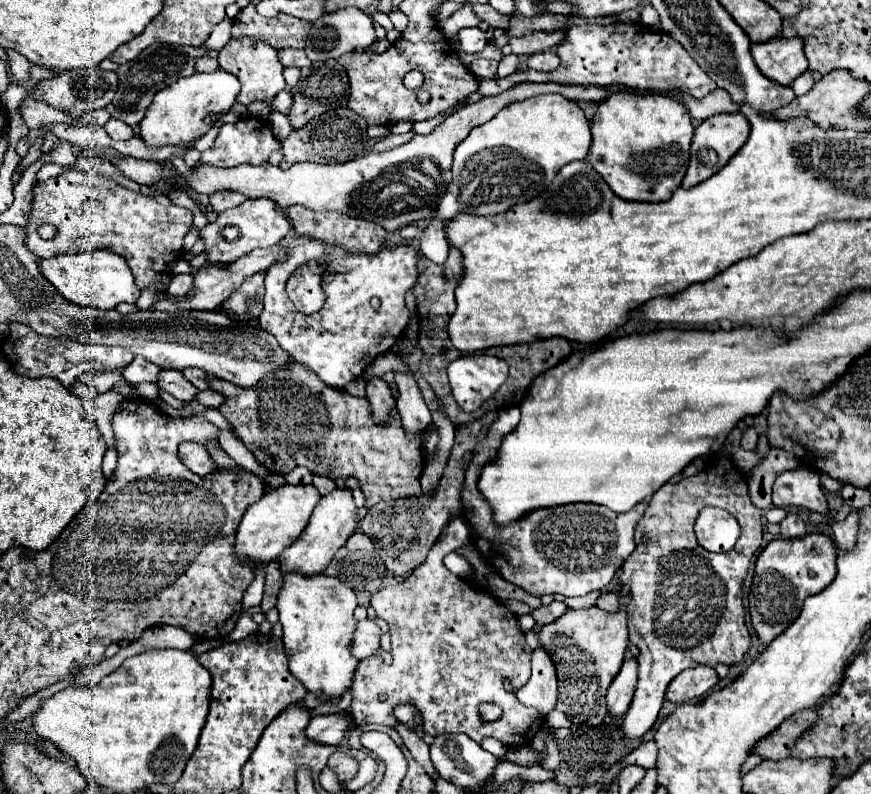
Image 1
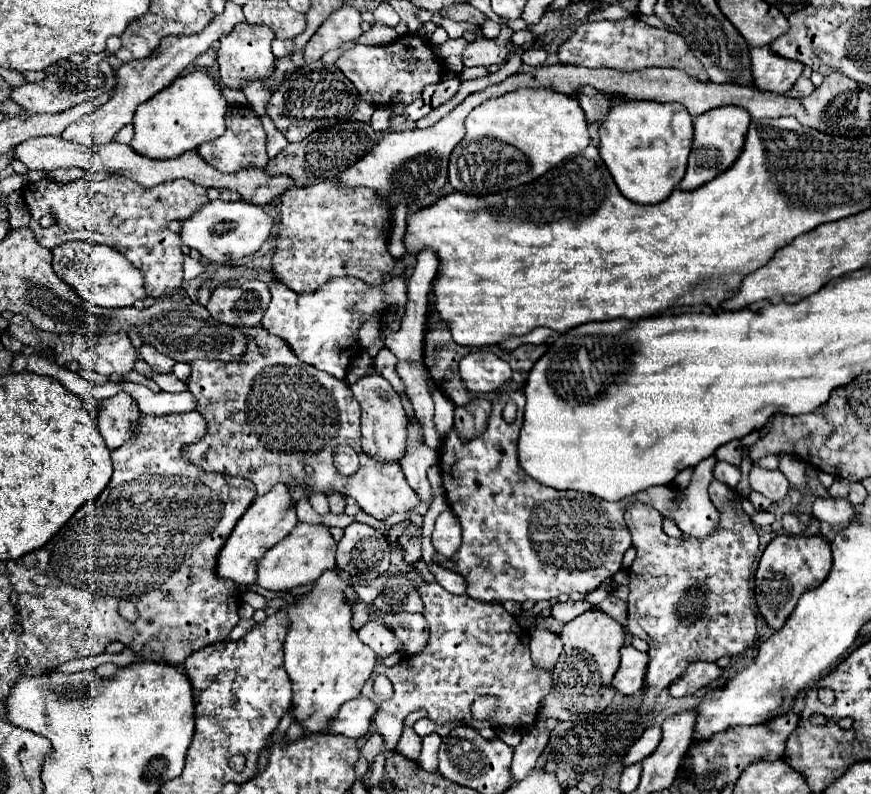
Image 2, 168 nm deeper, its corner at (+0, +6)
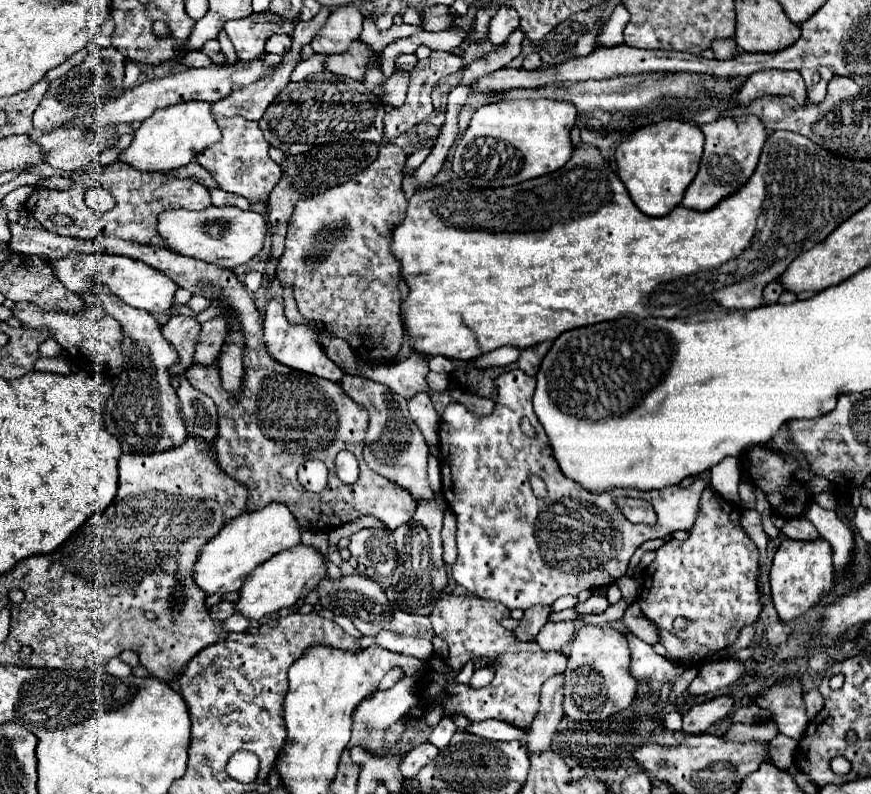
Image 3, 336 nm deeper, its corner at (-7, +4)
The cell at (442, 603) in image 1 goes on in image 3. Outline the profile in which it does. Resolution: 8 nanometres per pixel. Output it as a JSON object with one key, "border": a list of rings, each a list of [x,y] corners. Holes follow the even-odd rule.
{"border":[[[441,593],[437,599],[429,619],[433,623],[433,631],[449,645],[449,655],[445,665],[449,665],[449,673],[431,671],[425,675],[425,687],[421,689],[421,703],[431,709],[441,705],[445,715],[465,715],[469,721],[483,719],[499,719],[509,721],[517,727],[529,727],[539,709],[539,693],[543,683],[549,677],[561,675],[567,667],[567,657],[559,651],[557,657],[549,657],[535,641],[517,641],[515,631],[509,631],[501,625],[503,619],[509,617],[509,609],[501,603],[491,603],[471,595],[455,595]],[[483,659],[487,665],[495,669],[493,681],[483,689],[473,689],[471,685],[457,683],[457,675],[467,661]]]}

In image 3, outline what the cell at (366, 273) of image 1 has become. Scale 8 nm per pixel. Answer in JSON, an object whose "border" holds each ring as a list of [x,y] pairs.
{"border":[[[273,297],[269,301],[269,307],[265,311],[265,345],[269,349],[269,355],[273,359],[277,359],[279,363],[291,367],[291,369],[299,369],[303,373],[311,373],[311,375],[317,375],[317,377],[325,377],[329,381],[335,381],[339,383],[341,377],[345,375],[325,353],[323,345],[319,343],[319,333],[323,331],[325,335],[333,337],[333,333],[329,333],[329,329],[321,323],[291,323],[287,317],[285,317],[285,309],[283,309],[283,297]]]}

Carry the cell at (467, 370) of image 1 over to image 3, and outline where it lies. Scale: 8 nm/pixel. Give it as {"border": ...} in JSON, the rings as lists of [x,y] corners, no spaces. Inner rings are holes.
{"border":[[[515,369],[515,371],[509,371],[509,373],[499,375],[499,377],[495,379],[495,387],[497,387],[497,391],[499,391],[499,399],[495,401],[495,409],[493,409],[491,415],[477,419],[477,417],[471,417],[471,413],[469,413],[461,403],[449,403],[449,405],[445,407],[443,417],[441,417],[441,423],[439,423],[439,449],[441,449],[439,461],[441,461],[443,497],[445,497],[447,505],[449,505],[449,509],[455,511],[455,517],[457,517],[457,549],[459,549],[459,555],[457,555],[457,561],[455,561],[455,565],[453,565],[453,579],[455,579],[461,587],[465,587],[469,593],[473,593],[473,595],[477,595],[477,597],[481,597],[481,599],[499,601],[499,603],[503,603],[507,609],[517,609],[517,607],[519,607],[519,609],[529,609],[529,607],[533,607],[533,605],[553,605],[553,603],[555,603],[559,597],[563,597],[563,595],[579,595],[581,591],[589,591],[589,589],[597,589],[597,587],[607,587],[607,585],[615,583],[619,577],[625,575],[625,571],[627,571],[627,567],[629,567],[629,561],[631,561],[635,549],[637,549],[641,543],[645,543],[645,541],[649,541],[649,539],[665,539],[665,537],[669,537],[669,535],[675,533],[675,531],[681,531],[681,529],[683,529],[683,531],[689,531],[689,529],[693,527],[693,521],[697,519],[697,511],[699,511],[699,503],[701,503],[701,493],[703,493],[703,491],[707,489],[707,485],[709,485],[707,479],[697,477],[689,487],[673,485],[673,487],[667,487],[665,493],[663,493],[663,489],[661,489],[661,491],[609,489],[609,491],[605,491],[605,493],[601,493],[601,495],[597,495],[597,493],[587,493],[581,485],[573,483],[571,479],[567,479],[567,477],[559,471],[559,467],[557,467],[557,463],[555,463],[555,459],[553,459],[553,455],[551,455],[551,447],[549,447],[547,435],[543,433],[543,427],[541,427],[541,423],[537,421],[537,417],[535,417],[535,413],[533,413],[533,407],[531,407],[531,397],[533,397],[533,391],[535,391],[535,377],[529,377],[529,375],[525,375],[525,373],[521,373],[521,371]],[[521,417],[529,417],[529,421],[531,421],[533,427],[537,429],[537,431],[535,431],[535,437],[523,435],[523,431],[521,431],[521,427],[519,427]],[[531,475],[537,475],[537,477],[541,477],[541,479],[545,481],[545,485],[547,485],[547,497],[545,497],[545,499],[539,499],[539,497],[533,495],[531,485],[529,485],[529,477],[531,477]],[[617,497],[639,497],[639,499],[649,501],[649,503],[655,507],[655,513],[657,513],[657,523],[655,523],[655,527],[649,527],[649,525],[633,525],[633,523],[629,523],[629,521],[623,517],[623,513],[619,511],[619,507],[615,505],[615,499],[617,499]]]}

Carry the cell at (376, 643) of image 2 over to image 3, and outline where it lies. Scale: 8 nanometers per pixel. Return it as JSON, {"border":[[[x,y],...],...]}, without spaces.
{"border":[[[381,631],[375,635],[375,641],[379,647],[401,653],[401,655],[411,655],[417,659],[429,659],[435,655],[435,649],[431,641],[421,639],[421,637],[405,637],[393,631]]]}

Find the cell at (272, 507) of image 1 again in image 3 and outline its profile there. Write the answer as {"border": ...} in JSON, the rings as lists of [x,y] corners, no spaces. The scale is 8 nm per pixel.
{"border":[[[269,503],[261,511],[247,511],[241,517],[235,517],[235,521],[231,521],[229,525],[225,525],[225,529],[221,529],[221,533],[217,533],[203,547],[201,557],[193,567],[193,579],[209,595],[239,591],[245,583],[245,577],[249,577],[249,573],[259,563],[301,543],[301,533],[301,525],[297,525],[297,519],[289,513],[287,505]]]}

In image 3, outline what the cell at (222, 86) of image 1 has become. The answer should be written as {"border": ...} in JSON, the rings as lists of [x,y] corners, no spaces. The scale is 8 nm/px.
{"border":[[[187,101],[171,105],[169,109],[157,109],[147,117],[133,135],[133,143],[119,155],[119,161],[129,163],[139,171],[169,171],[183,167],[195,159],[197,153],[221,141],[221,129],[213,117],[211,101]]]}

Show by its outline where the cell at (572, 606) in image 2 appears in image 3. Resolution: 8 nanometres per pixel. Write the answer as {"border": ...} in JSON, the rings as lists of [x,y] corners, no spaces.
{"border":[[[591,595],[587,601],[577,603],[575,611],[577,611],[579,615],[589,615],[589,613],[603,613],[607,607],[609,607],[607,597],[597,597],[597,595]]]}

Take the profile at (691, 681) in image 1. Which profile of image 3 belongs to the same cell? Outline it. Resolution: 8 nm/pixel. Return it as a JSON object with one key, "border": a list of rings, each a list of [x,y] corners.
{"border":[[[717,659],[717,661],[707,661],[699,667],[695,679],[689,685],[691,695],[703,695],[703,693],[713,693],[717,689],[723,689],[731,683],[735,683],[743,673],[743,663],[735,659]]]}

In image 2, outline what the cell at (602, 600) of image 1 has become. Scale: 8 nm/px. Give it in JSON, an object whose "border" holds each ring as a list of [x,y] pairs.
{"border":[[[608,595],[600,605],[598,605],[600,611],[604,611],[606,615],[610,615],[612,619],[616,619],[620,625],[628,625],[628,609],[626,609],[626,601],[614,597],[614,595]]]}

